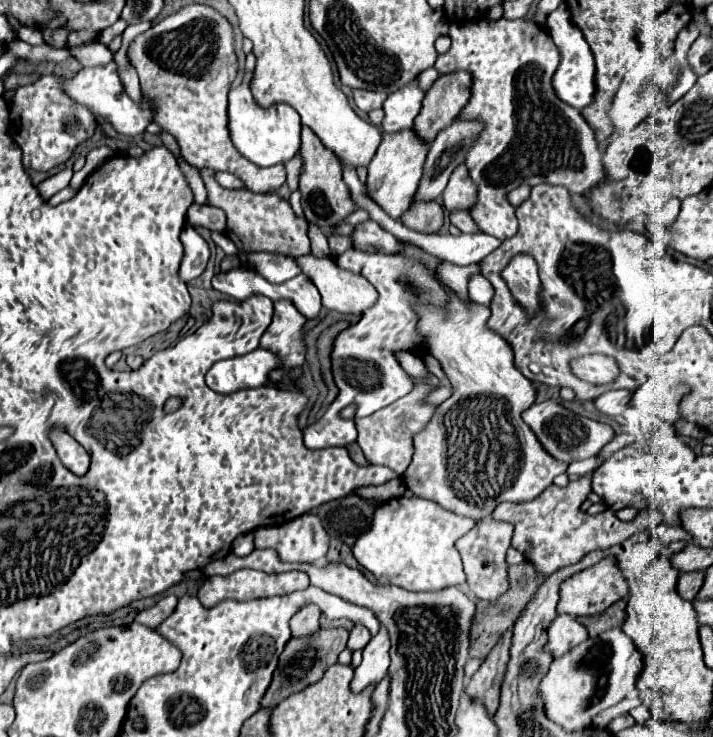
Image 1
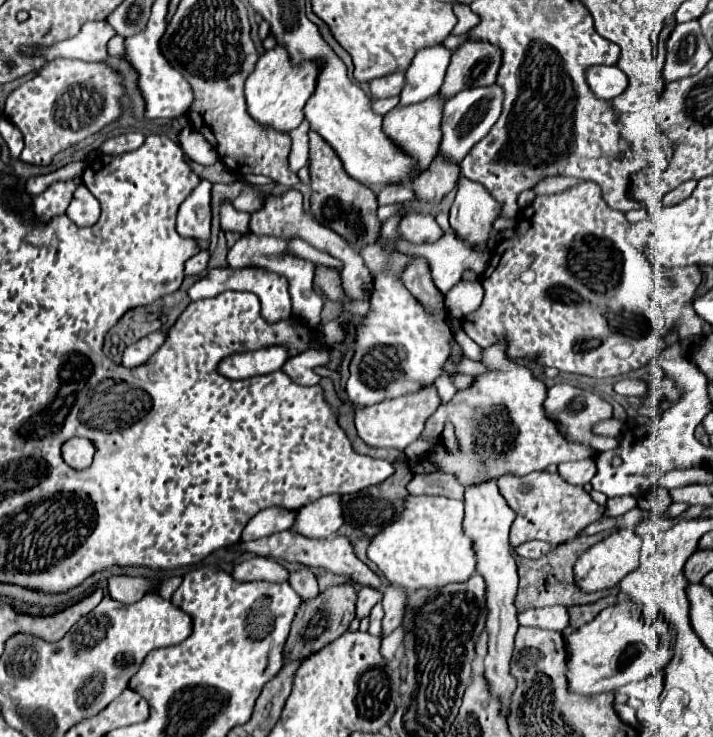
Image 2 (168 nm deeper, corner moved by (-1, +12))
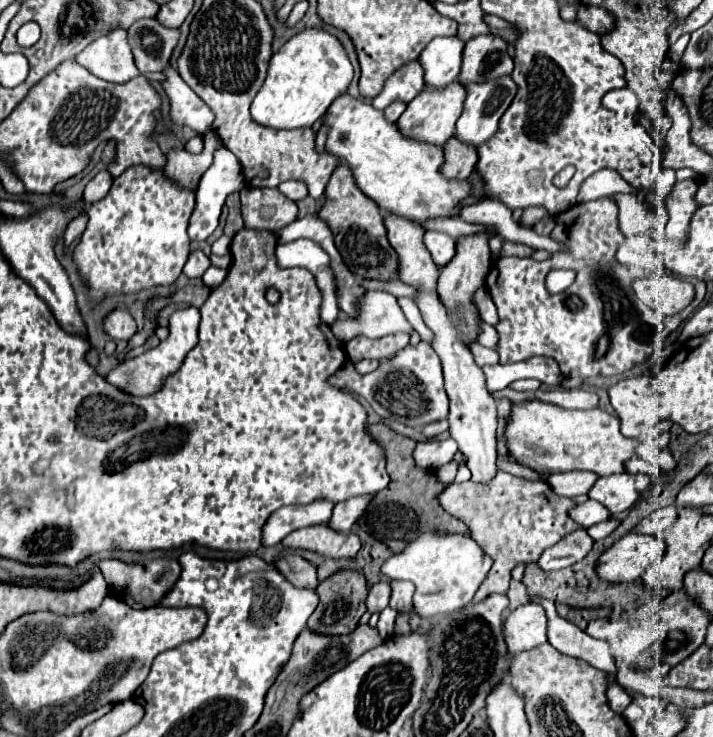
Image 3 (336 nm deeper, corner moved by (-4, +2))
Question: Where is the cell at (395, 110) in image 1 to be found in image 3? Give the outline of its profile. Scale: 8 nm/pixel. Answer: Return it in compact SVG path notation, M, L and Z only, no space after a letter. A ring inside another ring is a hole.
M458 36L434 38L420 54L426 84L440 88L446 86L448 82L454 82L460 74L462 50L464 40L460 40Z

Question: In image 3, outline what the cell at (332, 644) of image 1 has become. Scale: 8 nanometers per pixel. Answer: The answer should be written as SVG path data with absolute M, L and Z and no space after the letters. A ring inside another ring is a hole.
M338 570L326 580L320 580L316 592L320 594L320 604L308 618L308 628L320 634L350 634L356 628L360 616L366 612L368 586L364 574L358 570Z

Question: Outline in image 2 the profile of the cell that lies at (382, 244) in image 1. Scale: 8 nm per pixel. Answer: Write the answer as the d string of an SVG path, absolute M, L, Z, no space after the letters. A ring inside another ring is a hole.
M425 214L403 216L397 230L399 230L401 238L405 238L409 242L415 242L415 244L429 244L429 242L435 242L443 236L435 218L425 216Z

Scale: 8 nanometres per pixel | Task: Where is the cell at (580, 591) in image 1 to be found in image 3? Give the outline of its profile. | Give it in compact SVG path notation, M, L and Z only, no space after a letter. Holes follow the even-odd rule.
M628 532L600 556L600 578L606 582L632 582L642 576L646 566L662 560L666 551L664 532Z

